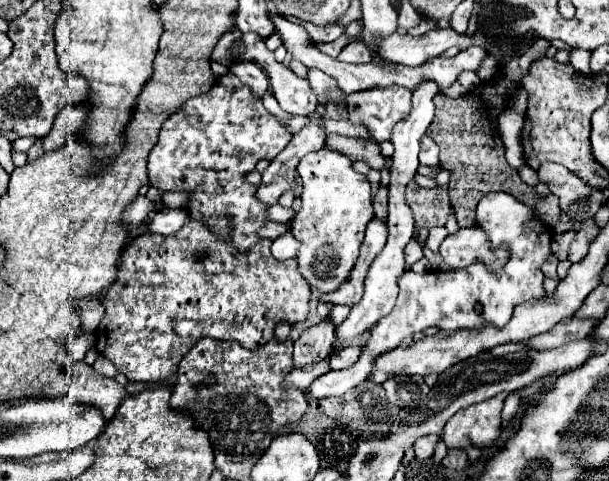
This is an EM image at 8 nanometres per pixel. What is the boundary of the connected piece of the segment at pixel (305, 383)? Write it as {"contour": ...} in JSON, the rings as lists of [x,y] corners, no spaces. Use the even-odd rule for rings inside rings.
{"contour":[[[326,359],[326,363],[318,363],[318,367],[310,367],[310,371],[298,371],[298,369],[294,369],[294,371],[286,377],[286,381],[288,381],[288,385],[300,387],[300,389],[306,393],[306,387],[310,387],[310,383],[312,383],[314,379],[318,379],[320,375],[324,375],[326,371],[330,371],[328,359]]]}

